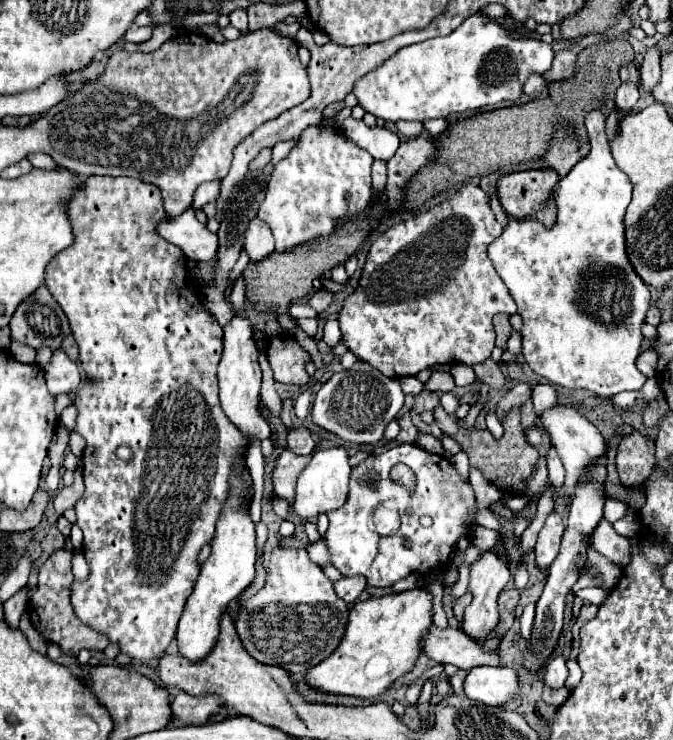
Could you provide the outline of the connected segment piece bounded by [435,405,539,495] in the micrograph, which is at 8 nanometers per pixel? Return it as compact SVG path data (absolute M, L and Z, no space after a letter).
M441 405L435 407L435 423L439 425L439 429L443 433L447 433L449 437L453 437L461 443L461 449L467 451L467 455L469 455L469 463L473 467L481 469L483 475L487 477L487 481L491 481L497 489L501 489L503 493L511 493L511 495L523 493L525 483L531 477L535 463L539 459L539 451L525 437L525 429L521 427L521 409L519 407L513 407L505 415L505 435L501 439L495 439L487 429L481 431L481 429L459 427L457 415L445 413L445 409Z

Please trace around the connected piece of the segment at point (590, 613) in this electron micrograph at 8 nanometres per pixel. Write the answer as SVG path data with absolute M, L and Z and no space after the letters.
M583 605L581 607L580 613L575 619L575 625L573 625L573 629L571 629L571 633L573 633L573 643L571 643L571 653L569 653L569 659L577 659L577 653L579 653L579 629L587 623L587 621L591 621L595 615L597 615L598 607L595 605Z

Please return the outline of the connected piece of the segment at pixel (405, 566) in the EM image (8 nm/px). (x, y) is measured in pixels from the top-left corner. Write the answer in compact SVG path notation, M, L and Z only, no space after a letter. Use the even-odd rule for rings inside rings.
M401 443L353 467L345 505L327 511L327 517L329 529L323 539L331 555L331 565L335 565L343 577L363 575L367 585L393 587L411 573L429 573L447 565L457 543L463 537L469 539L477 517L477 503L471 483L455 471L447 457L429 453L413 443ZM395 463L405 463L413 469L417 483L413 491L397 485L389 477ZM385 501L395 503L403 521L401 529L393 535L379 535L373 523L375 507ZM407 539L411 547L407 547Z

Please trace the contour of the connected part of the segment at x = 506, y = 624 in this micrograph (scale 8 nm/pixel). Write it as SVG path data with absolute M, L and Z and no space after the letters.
M503 590L498 597L498 604L504 604L502 608L499 608L499 623L495 627L493 633L501 631L505 633L515 620L515 609L519 601L519 592L512 593L512 598L506 598L507 590Z

